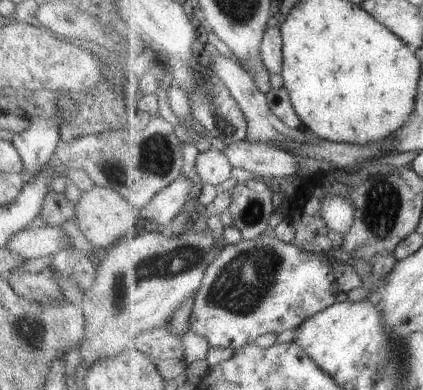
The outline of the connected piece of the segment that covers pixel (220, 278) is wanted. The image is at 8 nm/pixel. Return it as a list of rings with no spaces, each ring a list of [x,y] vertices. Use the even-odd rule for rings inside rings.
[[[270,233],[262,234],[255,240],[243,239],[239,244],[228,245],[208,268],[204,288],[195,298],[189,330],[204,337],[212,346],[236,351],[255,344],[265,334],[278,336],[286,330],[298,329],[304,322],[336,304],[336,297],[342,292],[336,274],[337,265],[326,253],[318,256],[298,244],[280,241]]]

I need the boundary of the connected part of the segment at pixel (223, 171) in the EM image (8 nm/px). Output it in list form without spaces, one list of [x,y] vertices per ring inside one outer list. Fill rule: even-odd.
[[[212,148],[199,154],[196,166],[199,177],[204,180],[205,184],[216,187],[232,178],[230,176],[232,176],[232,170],[234,170],[230,158]]]

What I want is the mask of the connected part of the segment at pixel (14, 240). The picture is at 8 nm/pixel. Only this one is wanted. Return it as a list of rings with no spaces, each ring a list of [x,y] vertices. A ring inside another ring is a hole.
[[[29,227],[12,234],[5,243],[7,250],[24,259],[38,259],[56,255],[60,250],[72,245],[64,237],[61,227]]]

